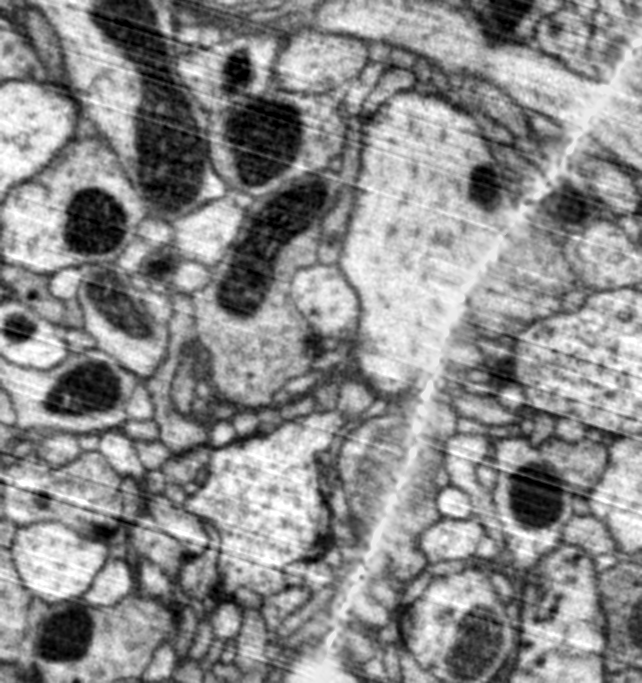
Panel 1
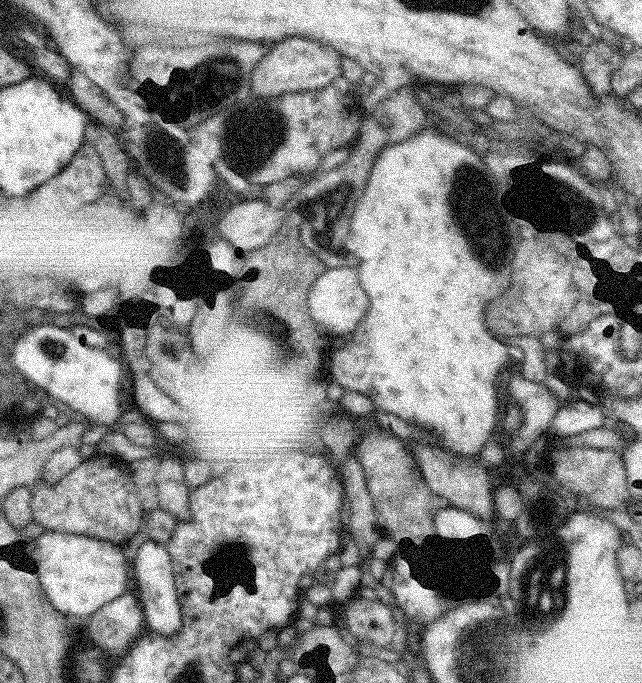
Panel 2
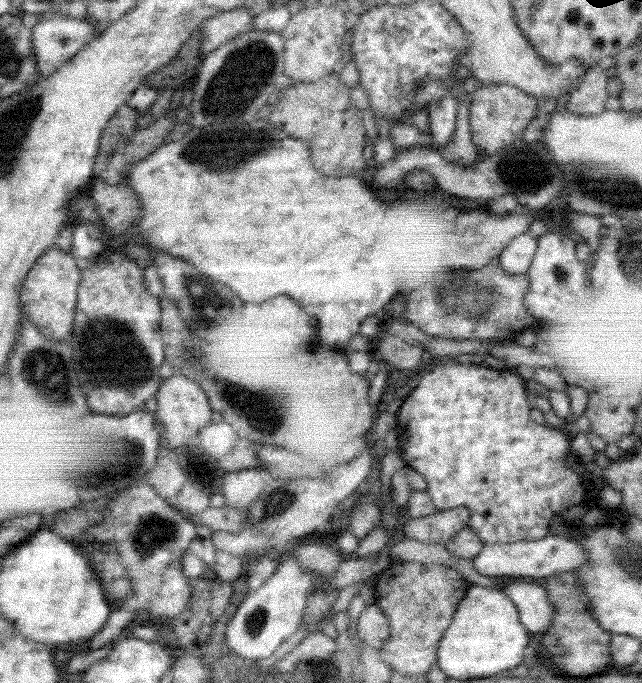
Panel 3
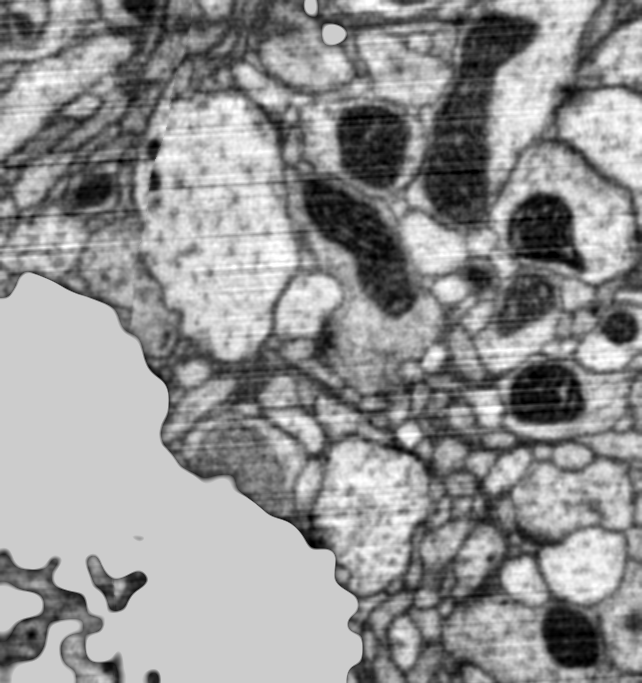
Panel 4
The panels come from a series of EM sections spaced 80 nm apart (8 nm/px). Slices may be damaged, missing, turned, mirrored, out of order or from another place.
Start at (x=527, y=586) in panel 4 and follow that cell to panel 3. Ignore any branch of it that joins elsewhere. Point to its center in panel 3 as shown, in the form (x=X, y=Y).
(x=538, y=615)

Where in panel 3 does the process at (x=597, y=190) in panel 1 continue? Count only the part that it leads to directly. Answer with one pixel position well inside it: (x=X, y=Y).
(x=213, y=32)

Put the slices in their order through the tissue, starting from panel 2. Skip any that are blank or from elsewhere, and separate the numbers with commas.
2, 3, 1, 4

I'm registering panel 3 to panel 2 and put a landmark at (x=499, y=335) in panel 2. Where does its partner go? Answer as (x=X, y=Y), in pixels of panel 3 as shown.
(x=361, y=157)

